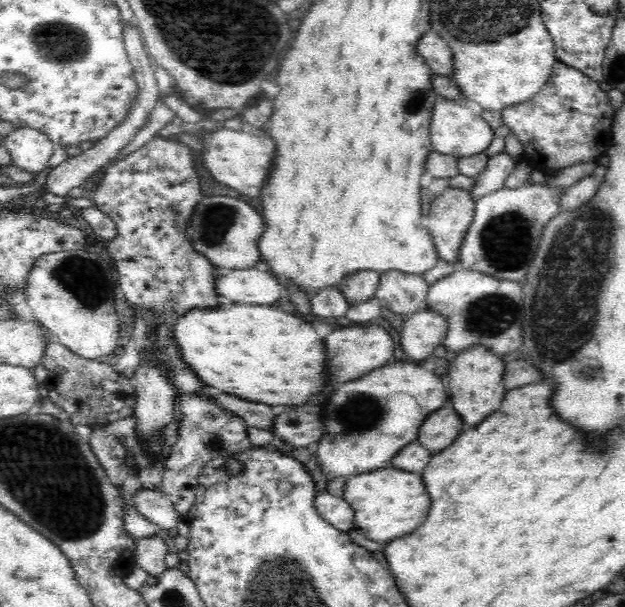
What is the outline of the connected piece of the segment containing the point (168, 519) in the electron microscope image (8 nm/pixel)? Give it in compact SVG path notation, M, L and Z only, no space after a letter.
M158 488L141 489L131 498L138 512L160 528L174 528L183 519L173 502Z

